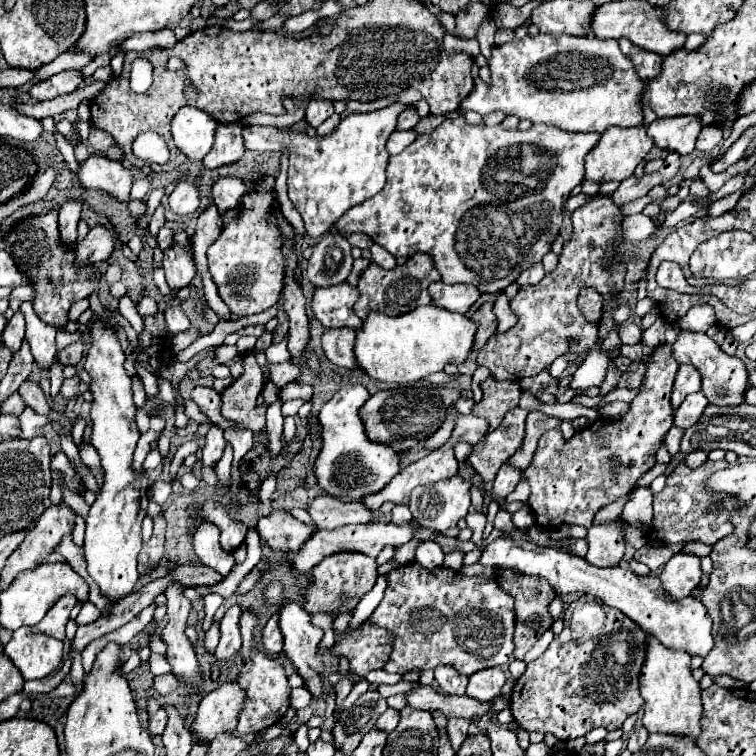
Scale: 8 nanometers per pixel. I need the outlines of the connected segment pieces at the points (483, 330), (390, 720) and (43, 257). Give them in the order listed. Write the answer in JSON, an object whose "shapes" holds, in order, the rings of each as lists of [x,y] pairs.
{"shapes":[[[[490,298],[472,314],[472,320],[480,324],[480,328],[476,332],[476,340],[474,340],[474,350],[480,350],[496,334],[498,320],[496,320],[496,316],[492,312],[492,306],[494,306],[494,300]]],[[[388,708],[378,720],[376,720],[376,728],[382,728],[384,732],[392,732],[398,726],[400,720],[400,712],[394,708]]],[[[58,212],[42,214],[40,218],[28,218],[20,222],[6,238],[6,242],[14,248],[18,260],[30,268],[32,274],[32,286],[36,288],[34,298],[34,310],[38,318],[42,318],[46,324],[54,326],[56,330],[62,330],[68,324],[68,310],[76,300],[88,298],[94,288],[100,284],[102,274],[98,266],[78,270],[74,266],[74,250],[68,250],[60,244],[60,232],[58,232]]]]}

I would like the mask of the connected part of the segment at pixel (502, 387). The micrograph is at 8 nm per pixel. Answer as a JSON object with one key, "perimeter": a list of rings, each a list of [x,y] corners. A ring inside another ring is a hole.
{"perimeter":[[[484,380],[480,384],[484,398],[480,404],[474,406],[472,414],[474,416],[484,416],[490,422],[490,430],[496,430],[500,426],[500,422],[504,420],[506,412],[518,406],[520,400],[520,386],[518,382],[498,382],[498,380]]]}

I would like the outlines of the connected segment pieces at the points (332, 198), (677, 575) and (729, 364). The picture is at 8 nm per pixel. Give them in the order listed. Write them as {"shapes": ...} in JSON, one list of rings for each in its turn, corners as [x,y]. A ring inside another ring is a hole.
{"shapes":[[[[392,104],[370,114],[346,114],[328,136],[308,136],[274,126],[250,126],[244,128],[244,144],[246,150],[258,152],[288,150],[288,196],[304,220],[306,234],[310,238],[320,238],[324,232],[330,232],[332,224],[344,212],[384,188],[390,158],[386,142],[396,130],[398,114],[404,108],[404,104]]],[[[686,552],[674,554],[660,574],[664,590],[676,600],[686,598],[700,584],[700,578],[702,578],[700,558]]],[[[680,332],[678,340],[672,344],[672,352],[678,364],[696,366],[696,370],[702,376],[702,392],[708,398],[708,404],[734,406],[736,402],[738,404],[746,402],[744,394],[750,388],[750,382],[748,382],[748,372],[746,372],[744,362],[736,356],[728,356],[726,352],[722,352],[722,348],[712,338],[708,338],[704,332],[698,332],[698,334]]]]}

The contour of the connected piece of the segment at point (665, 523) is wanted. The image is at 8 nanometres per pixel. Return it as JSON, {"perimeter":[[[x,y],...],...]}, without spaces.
{"perimeter":[[[680,462],[674,472],[666,480],[666,488],[654,496],[654,520],[650,530],[650,540],[668,542],[682,542],[682,540],[698,540],[704,544],[716,544],[720,538],[732,532],[730,512],[737,509],[737,500],[726,494],[709,494],[705,490],[705,483],[709,476],[718,470],[721,462],[706,462],[696,470],[688,468]]]}

